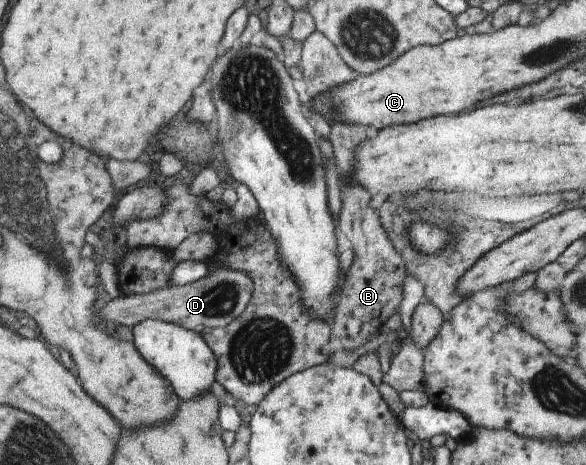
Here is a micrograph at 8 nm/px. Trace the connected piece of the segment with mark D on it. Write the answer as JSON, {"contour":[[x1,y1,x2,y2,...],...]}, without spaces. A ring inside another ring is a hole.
{"contour":[[229,268,215,269,197,282,173,285,141,296,120,295,109,299,96,314,96,321,98,325,105,325,109,321,134,327,143,320,167,320,203,334,206,328,226,327,237,320,249,306,254,290,253,278,245,272]]}

